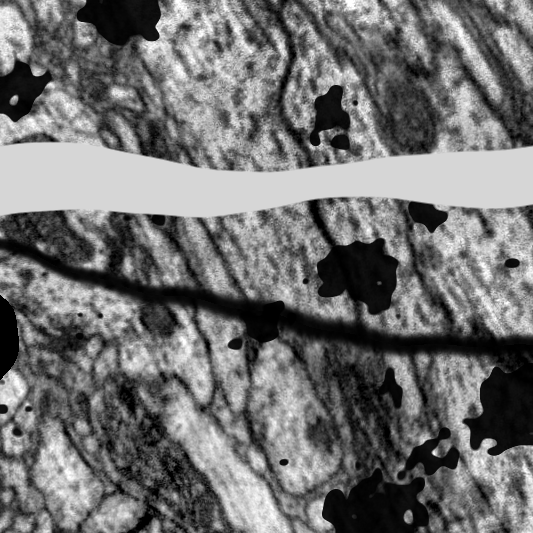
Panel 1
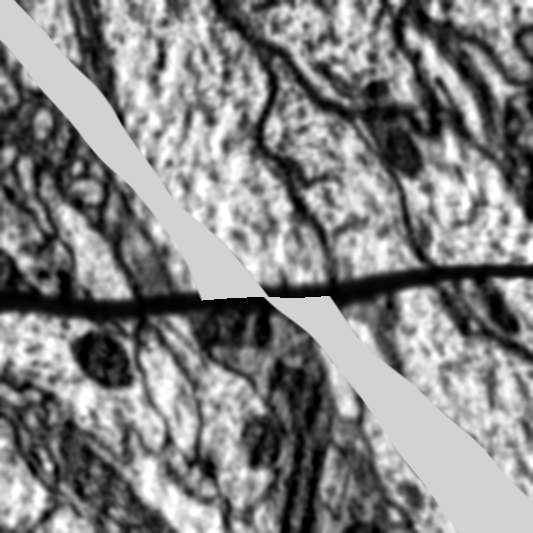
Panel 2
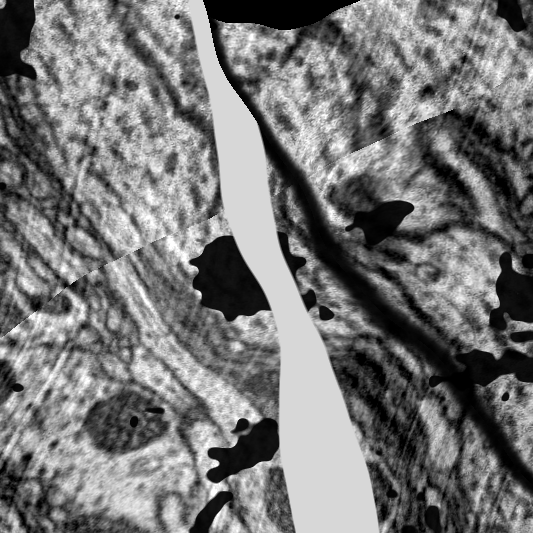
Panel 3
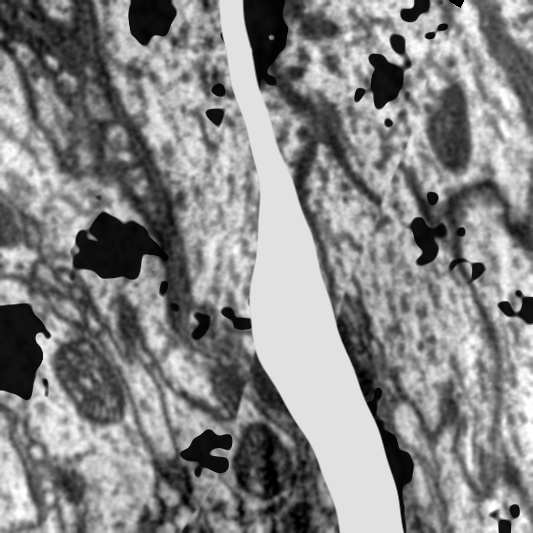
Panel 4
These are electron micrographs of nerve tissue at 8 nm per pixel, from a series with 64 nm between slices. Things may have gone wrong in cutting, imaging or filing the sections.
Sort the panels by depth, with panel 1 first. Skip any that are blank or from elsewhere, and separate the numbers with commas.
1, 2, 3, 4

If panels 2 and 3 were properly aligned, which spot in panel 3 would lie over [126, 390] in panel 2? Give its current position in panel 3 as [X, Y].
[151, 442]

